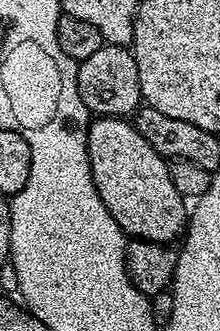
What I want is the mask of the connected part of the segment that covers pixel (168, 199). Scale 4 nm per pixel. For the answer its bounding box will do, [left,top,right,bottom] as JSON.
[87,116,187,244]

